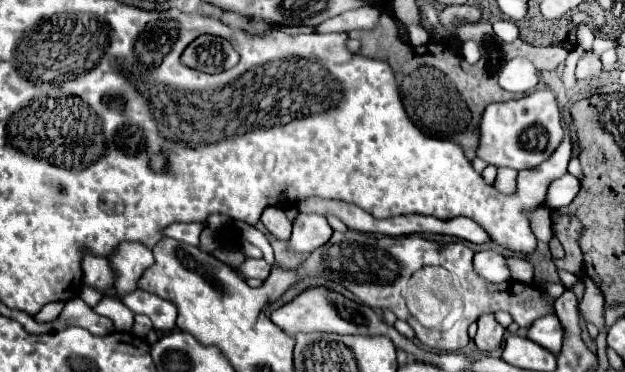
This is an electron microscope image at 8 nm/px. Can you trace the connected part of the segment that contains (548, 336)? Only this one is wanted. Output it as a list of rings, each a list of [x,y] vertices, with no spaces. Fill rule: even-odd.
[[[550,313],[550,315],[544,315],[540,319],[536,319],[532,323],[532,327],[528,329],[528,339],[532,341],[538,341],[538,345],[546,347],[548,351],[552,351],[554,355],[560,353],[562,349],[562,339],[564,339],[564,327],[560,325],[560,319],[556,313]],[[532,335],[542,335],[542,339],[536,339]]]

